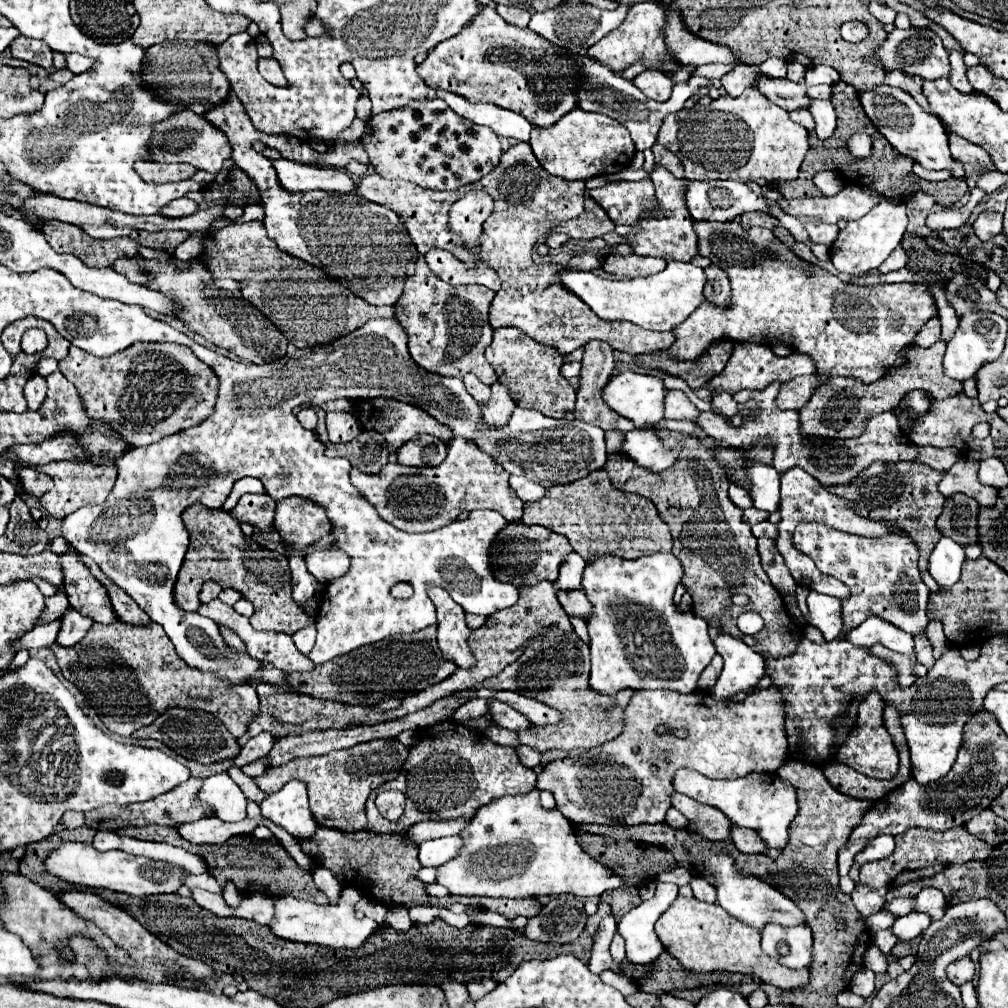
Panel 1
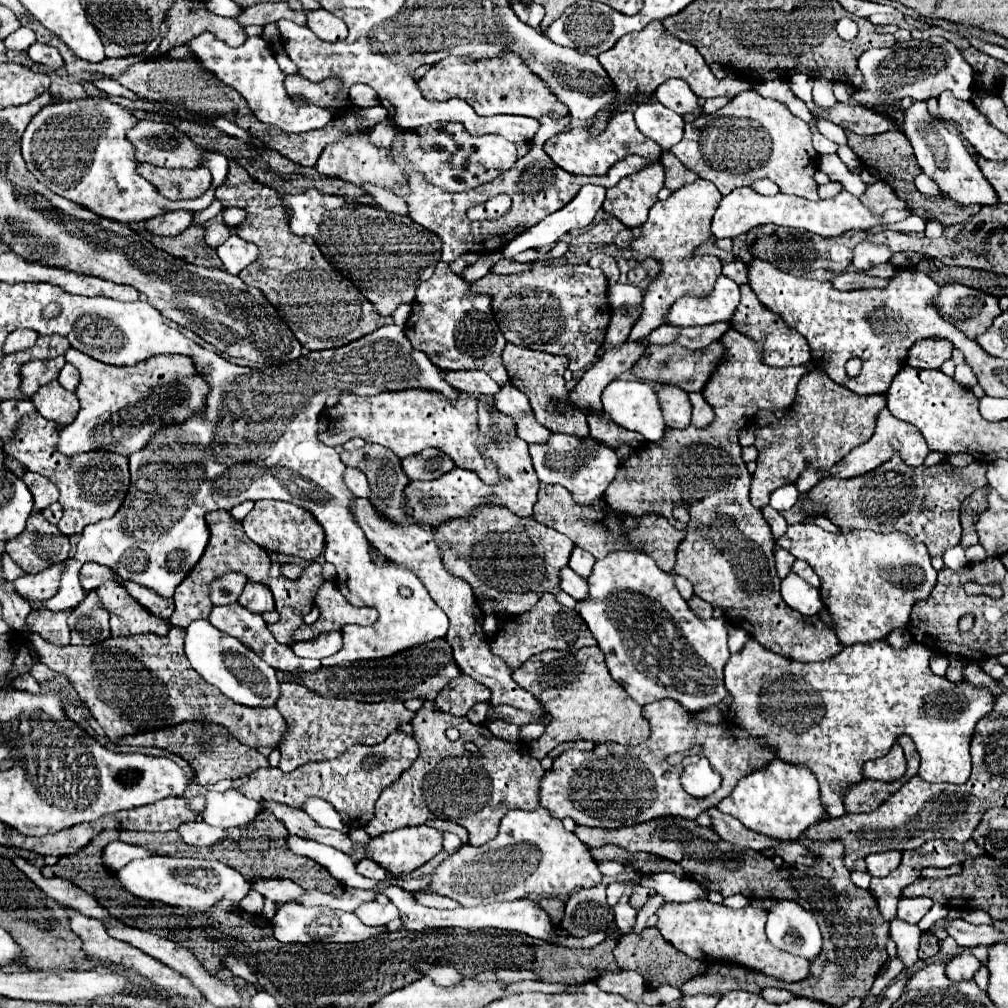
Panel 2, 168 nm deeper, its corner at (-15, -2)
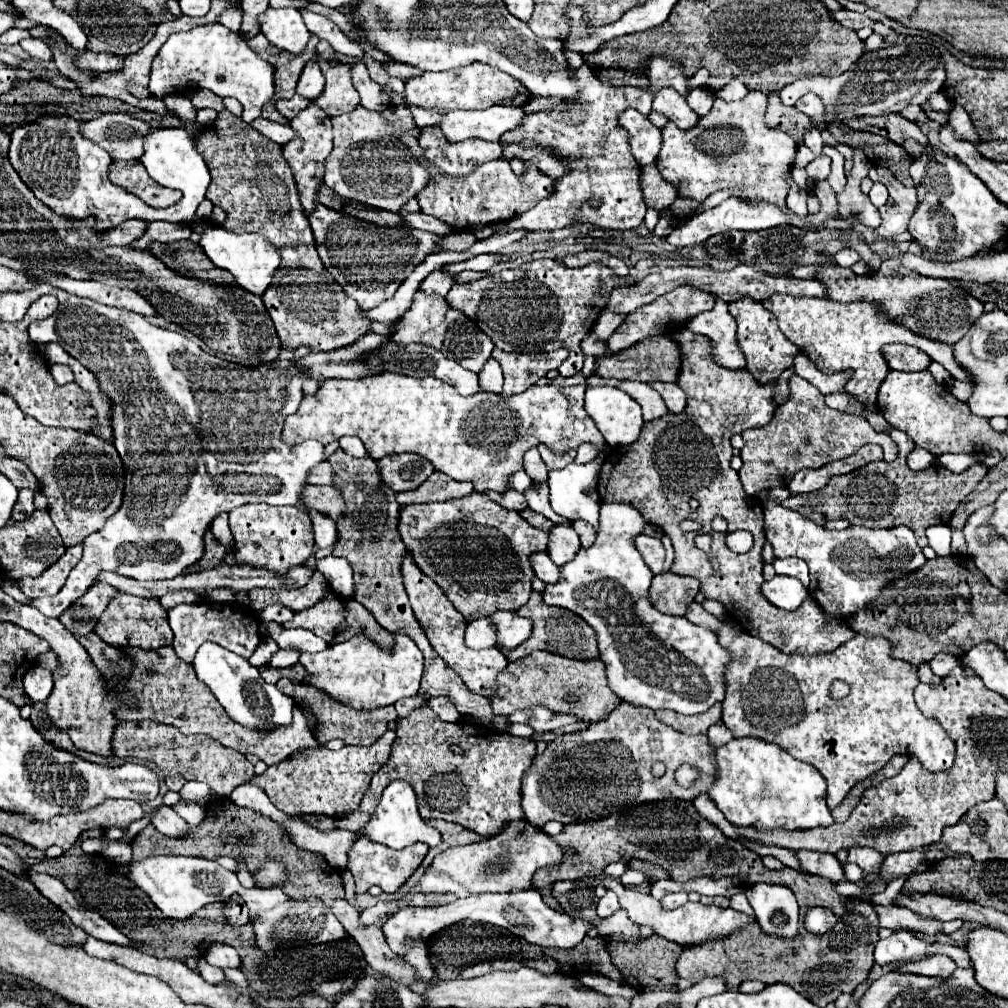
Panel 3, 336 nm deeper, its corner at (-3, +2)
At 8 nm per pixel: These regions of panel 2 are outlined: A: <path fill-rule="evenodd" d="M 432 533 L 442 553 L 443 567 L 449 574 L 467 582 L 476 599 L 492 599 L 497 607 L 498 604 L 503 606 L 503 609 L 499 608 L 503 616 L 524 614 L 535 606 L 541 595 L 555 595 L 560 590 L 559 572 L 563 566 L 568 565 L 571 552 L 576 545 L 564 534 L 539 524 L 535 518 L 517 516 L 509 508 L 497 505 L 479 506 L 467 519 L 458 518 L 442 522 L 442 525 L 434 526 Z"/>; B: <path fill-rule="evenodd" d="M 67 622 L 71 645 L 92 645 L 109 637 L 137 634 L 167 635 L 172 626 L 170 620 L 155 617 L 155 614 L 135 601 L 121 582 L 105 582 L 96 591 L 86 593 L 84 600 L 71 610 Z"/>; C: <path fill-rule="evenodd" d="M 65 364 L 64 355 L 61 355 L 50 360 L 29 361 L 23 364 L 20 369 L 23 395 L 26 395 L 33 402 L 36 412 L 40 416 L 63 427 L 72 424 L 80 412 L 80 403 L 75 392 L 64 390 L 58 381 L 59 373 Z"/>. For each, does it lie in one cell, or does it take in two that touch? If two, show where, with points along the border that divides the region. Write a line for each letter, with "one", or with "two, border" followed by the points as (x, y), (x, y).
A: one
B: two, border (96, 591), (100, 602), (109, 615), (109, 631), (112, 636)
C: two, border (57, 381), (51, 380), (44, 383), (29, 398)

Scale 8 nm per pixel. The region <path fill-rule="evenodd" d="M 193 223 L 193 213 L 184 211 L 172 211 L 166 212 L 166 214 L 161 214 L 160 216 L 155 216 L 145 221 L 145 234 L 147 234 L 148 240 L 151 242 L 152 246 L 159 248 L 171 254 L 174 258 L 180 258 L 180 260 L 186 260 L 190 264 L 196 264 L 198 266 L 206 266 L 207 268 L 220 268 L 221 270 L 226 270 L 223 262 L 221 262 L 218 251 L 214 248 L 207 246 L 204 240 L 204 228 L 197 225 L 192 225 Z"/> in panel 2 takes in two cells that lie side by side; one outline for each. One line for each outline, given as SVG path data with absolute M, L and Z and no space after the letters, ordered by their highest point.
M172 211L145 221L148 236L173 236L185 231L193 223L193 213Z
M191 225L180 234L173 236L150 235L148 240L152 246L171 254L174 258L180 258L180 260L186 260L186 262L198 266L226 270L218 256L218 251L205 243L204 232L203 227Z

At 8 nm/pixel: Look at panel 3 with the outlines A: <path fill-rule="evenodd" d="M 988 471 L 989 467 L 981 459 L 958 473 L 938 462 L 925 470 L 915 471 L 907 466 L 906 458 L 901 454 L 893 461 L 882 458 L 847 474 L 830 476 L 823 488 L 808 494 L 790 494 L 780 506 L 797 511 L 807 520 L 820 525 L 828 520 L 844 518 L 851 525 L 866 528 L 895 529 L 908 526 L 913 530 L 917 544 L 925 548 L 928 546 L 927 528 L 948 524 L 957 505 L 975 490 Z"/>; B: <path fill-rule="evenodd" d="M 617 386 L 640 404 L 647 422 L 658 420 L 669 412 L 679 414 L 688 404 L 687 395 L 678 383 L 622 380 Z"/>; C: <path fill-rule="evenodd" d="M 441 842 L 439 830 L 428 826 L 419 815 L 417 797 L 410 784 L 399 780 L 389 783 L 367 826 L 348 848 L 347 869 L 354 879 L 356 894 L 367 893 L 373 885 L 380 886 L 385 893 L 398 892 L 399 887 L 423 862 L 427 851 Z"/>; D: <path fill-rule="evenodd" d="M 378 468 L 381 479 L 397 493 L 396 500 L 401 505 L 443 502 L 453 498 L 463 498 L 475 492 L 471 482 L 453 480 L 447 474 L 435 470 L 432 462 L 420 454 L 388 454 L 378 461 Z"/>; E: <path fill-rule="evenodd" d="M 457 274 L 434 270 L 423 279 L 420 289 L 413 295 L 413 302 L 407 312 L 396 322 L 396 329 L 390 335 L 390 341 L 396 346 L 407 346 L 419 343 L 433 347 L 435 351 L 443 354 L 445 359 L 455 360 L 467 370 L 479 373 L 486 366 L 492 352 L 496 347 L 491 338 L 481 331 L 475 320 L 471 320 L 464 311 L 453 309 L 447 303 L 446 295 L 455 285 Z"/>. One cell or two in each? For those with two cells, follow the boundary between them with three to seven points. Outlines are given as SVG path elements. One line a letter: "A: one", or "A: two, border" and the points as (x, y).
A: one
B: two, border (652, 383), (652, 387), (661, 396), (669, 411)
C: two, border (358, 835), (366, 835), (371, 840), (395, 849), (415, 842), (423, 842), (430, 847)
D: two, border (434, 469), (421, 485), (397, 493)
E: two, border (420, 289), (427, 293), (438, 293), (445, 296)

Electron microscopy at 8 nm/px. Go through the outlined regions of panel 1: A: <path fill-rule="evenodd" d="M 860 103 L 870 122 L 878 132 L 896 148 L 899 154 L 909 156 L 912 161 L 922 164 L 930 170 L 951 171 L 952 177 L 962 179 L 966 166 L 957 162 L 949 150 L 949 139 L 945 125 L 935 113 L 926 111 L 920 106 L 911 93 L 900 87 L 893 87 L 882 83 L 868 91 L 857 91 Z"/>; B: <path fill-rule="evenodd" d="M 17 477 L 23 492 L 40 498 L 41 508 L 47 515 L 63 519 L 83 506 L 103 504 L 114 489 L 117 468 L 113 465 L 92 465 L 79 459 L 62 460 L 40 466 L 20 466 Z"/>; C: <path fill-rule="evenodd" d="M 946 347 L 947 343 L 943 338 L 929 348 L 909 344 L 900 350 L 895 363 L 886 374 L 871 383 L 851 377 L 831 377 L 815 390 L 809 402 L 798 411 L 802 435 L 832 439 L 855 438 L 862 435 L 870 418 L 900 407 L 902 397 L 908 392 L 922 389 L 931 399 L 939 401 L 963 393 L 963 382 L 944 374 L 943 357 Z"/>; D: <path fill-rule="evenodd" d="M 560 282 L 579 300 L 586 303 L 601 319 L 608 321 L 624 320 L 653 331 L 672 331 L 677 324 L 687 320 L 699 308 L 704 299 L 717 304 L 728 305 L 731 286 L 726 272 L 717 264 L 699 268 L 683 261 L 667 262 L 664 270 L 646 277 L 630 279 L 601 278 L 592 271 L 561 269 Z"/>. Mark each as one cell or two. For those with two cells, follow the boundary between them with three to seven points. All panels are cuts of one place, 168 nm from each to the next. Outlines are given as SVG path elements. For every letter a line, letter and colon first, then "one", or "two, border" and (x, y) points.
A: one
B: two, border (31, 466), (43, 471), (52, 479), (52, 485), (39, 497)
C: one
D: two, border (704, 269), (705, 283), (702, 292), (705, 298)

